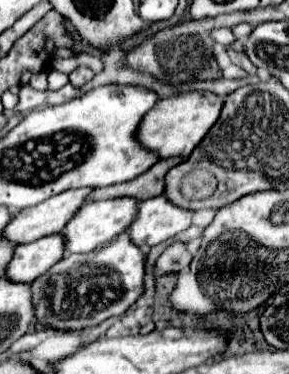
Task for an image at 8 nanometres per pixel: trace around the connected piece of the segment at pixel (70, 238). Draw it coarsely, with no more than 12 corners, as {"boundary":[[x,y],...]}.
{"boundary":[[135,198],[85,202],[65,226],[67,252],[93,252],[129,230]]}

